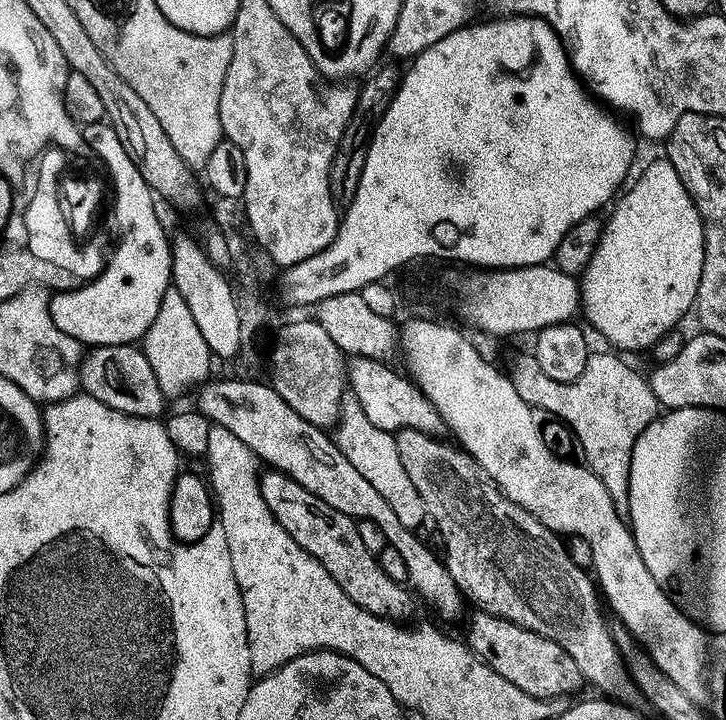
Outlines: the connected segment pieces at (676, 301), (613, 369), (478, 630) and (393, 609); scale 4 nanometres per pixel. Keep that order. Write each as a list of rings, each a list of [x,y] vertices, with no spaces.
[[[660,158],[646,165],[644,173],[634,180],[627,185],[628,193],[626,188],[611,205],[612,213],[603,221],[598,246],[578,280],[582,316],[613,344],[609,344],[613,349],[625,353],[651,349],[663,335],[680,324],[679,320],[687,312],[689,315],[693,311],[704,261],[704,223],[672,163]]]
[[[593,351],[586,362],[586,370],[582,370],[574,382],[554,382],[554,378],[542,374],[536,357],[531,354],[518,357],[512,364],[510,375],[514,390],[518,390],[518,394],[530,407],[541,413],[553,412],[558,419],[565,420],[572,427],[584,451],[583,459],[587,467],[600,479],[602,486],[606,486],[614,502],[614,510],[618,510],[618,514],[624,518],[628,515],[630,462],[634,442],[651,420],[661,415],[662,405],[649,386],[645,373],[631,368],[623,360],[623,355],[607,351]]]
[[[473,612],[466,643],[495,672],[502,674],[506,682],[518,686],[518,690],[526,690],[526,694],[539,700],[568,698],[571,692],[585,687],[586,681],[582,670],[578,670],[578,662],[574,662],[558,642],[550,642],[550,638],[542,638],[542,634],[534,634],[534,630],[526,630],[489,612]]]
[[[264,470],[259,473],[259,482],[262,498],[283,530],[326,568],[327,574],[338,582],[351,601],[372,615],[383,616],[391,621],[407,621],[407,616],[416,608],[417,597],[404,584],[394,582],[394,578],[382,570],[373,552],[366,550],[356,529],[355,519],[334,510],[286,473]]]

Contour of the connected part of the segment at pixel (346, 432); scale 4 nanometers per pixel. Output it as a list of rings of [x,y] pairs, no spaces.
[[[345,394],[340,403],[340,419],[334,428],[334,439],[342,454],[386,498],[394,513],[398,514],[403,526],[410,529],[425,523],[426,513],[422,494],[414,490],[414,482],[410,482],[410,474],[402,466],[402,458],[398,458],[398,446],[393,433],[378,430],[366,414],[362,414],[362,406],[358,406],[358,398]]]

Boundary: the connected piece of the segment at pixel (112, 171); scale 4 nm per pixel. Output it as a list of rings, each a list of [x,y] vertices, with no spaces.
[[[111,124],[83,125],[84,143],[87,151],[97,152],[108,176],[112,179],[112,188],[116,191],[116,220],[120,223],[120,241],[111,249],[104,267],[96,276],[89,279],[80,288],[72,292],[57,292],[49,299],[48,313],[52,315],[54,326],[79,340],[81,345],[97,344],[136,344],[150,330],[150,322],[158,315],[158,306],[162,306],[162,294],[172,282],[172,246],[169,233],[164,233],[164,224],[156,213],[157,197],[152,187],[138,174],[138,166],[130,162],[130,154],[122,146],[122,138],[114,134]]]

